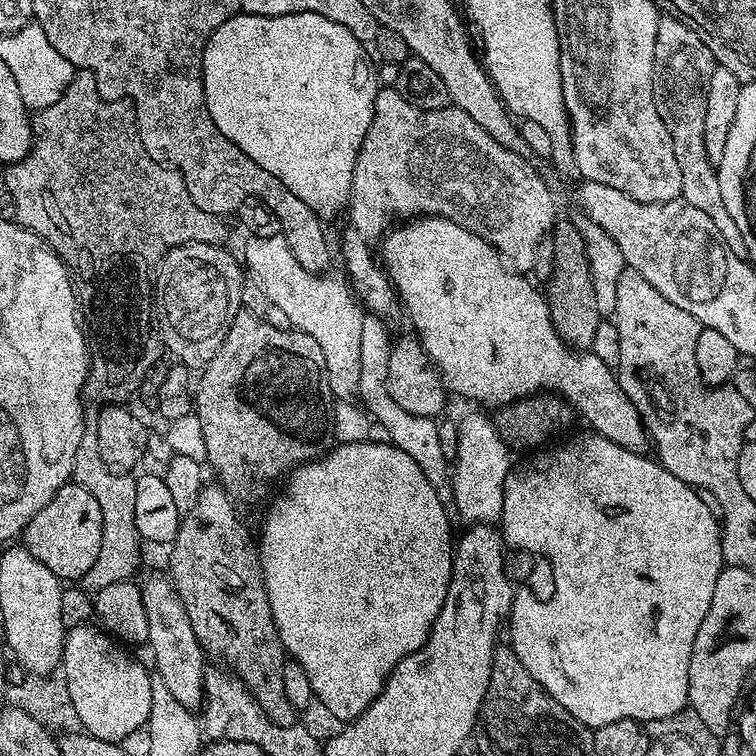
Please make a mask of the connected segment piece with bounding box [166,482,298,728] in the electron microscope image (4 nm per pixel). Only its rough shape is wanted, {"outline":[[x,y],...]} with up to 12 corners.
{"outline":[[205,483],[166,572],[205,653],[270,722],[298,710],[260,553]]}

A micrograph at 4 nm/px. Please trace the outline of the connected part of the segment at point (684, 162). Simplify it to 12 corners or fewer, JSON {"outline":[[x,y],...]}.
{"outline":[[661,18],[654,106],[682,174],[680,196],[710,214],[730,250],[746,242],[706,154],[717,66],[690,26]]}

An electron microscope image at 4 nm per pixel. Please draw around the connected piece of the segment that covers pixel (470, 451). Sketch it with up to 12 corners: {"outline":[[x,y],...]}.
{"outline":[[459,417],[450,468],[469,525],[502,514],[509,441],[495,419]]}

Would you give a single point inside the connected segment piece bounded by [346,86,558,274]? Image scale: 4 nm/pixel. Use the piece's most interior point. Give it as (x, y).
(413, 162)

